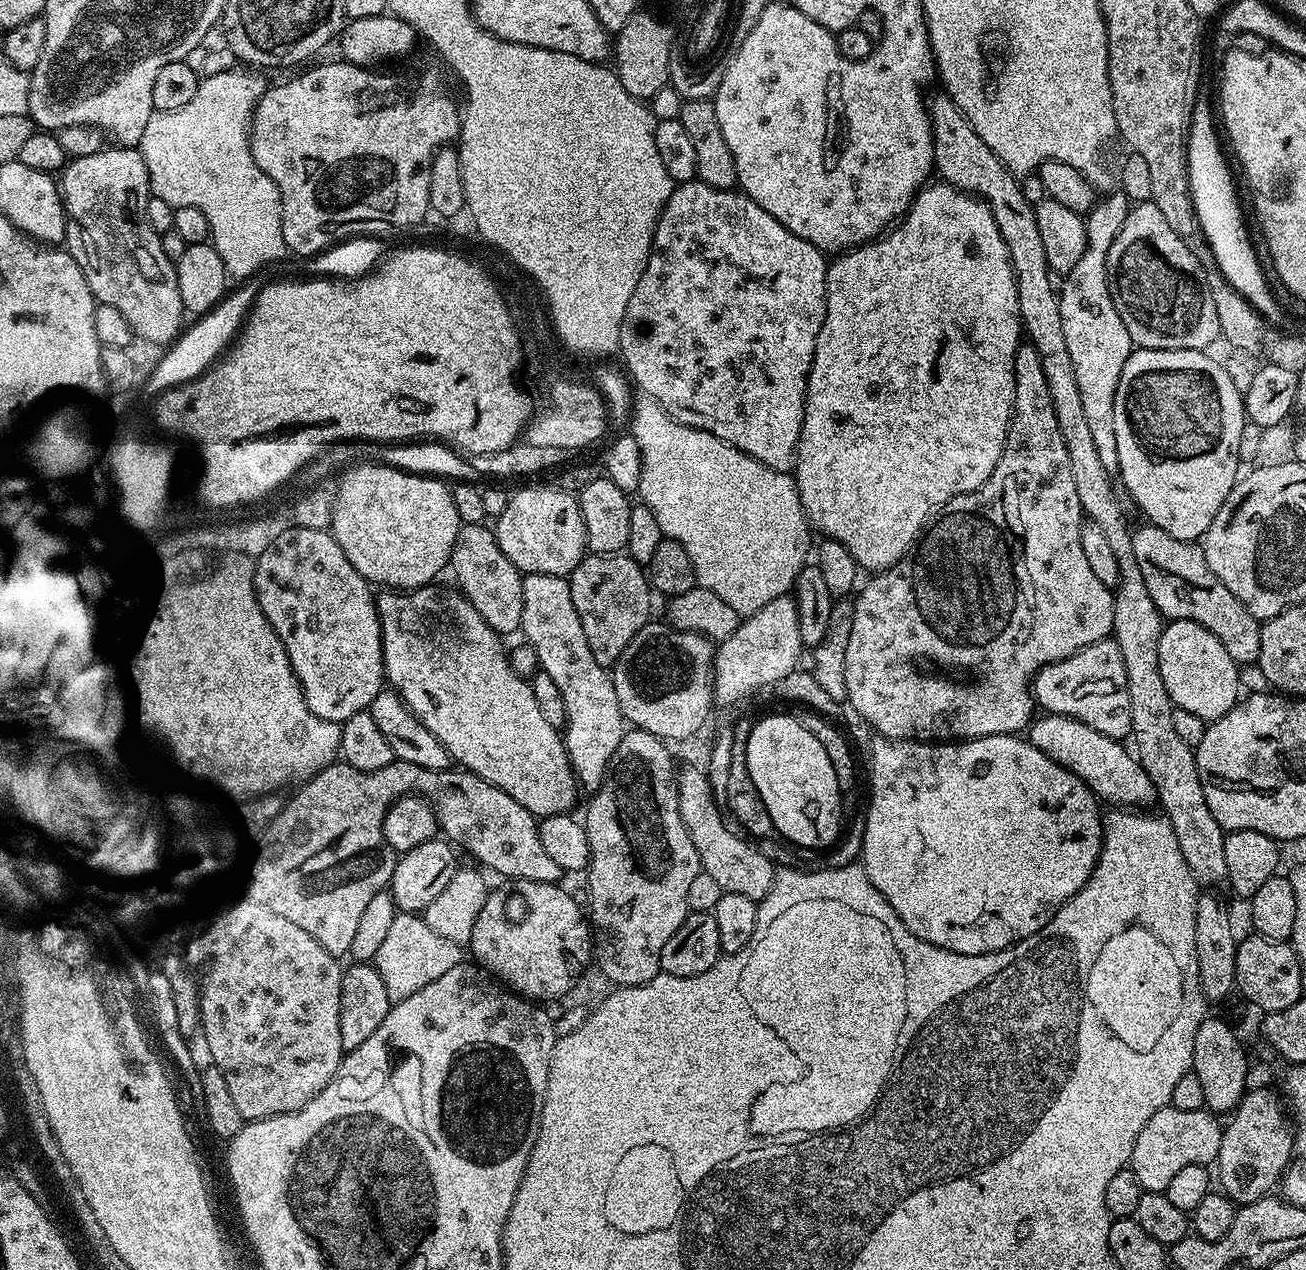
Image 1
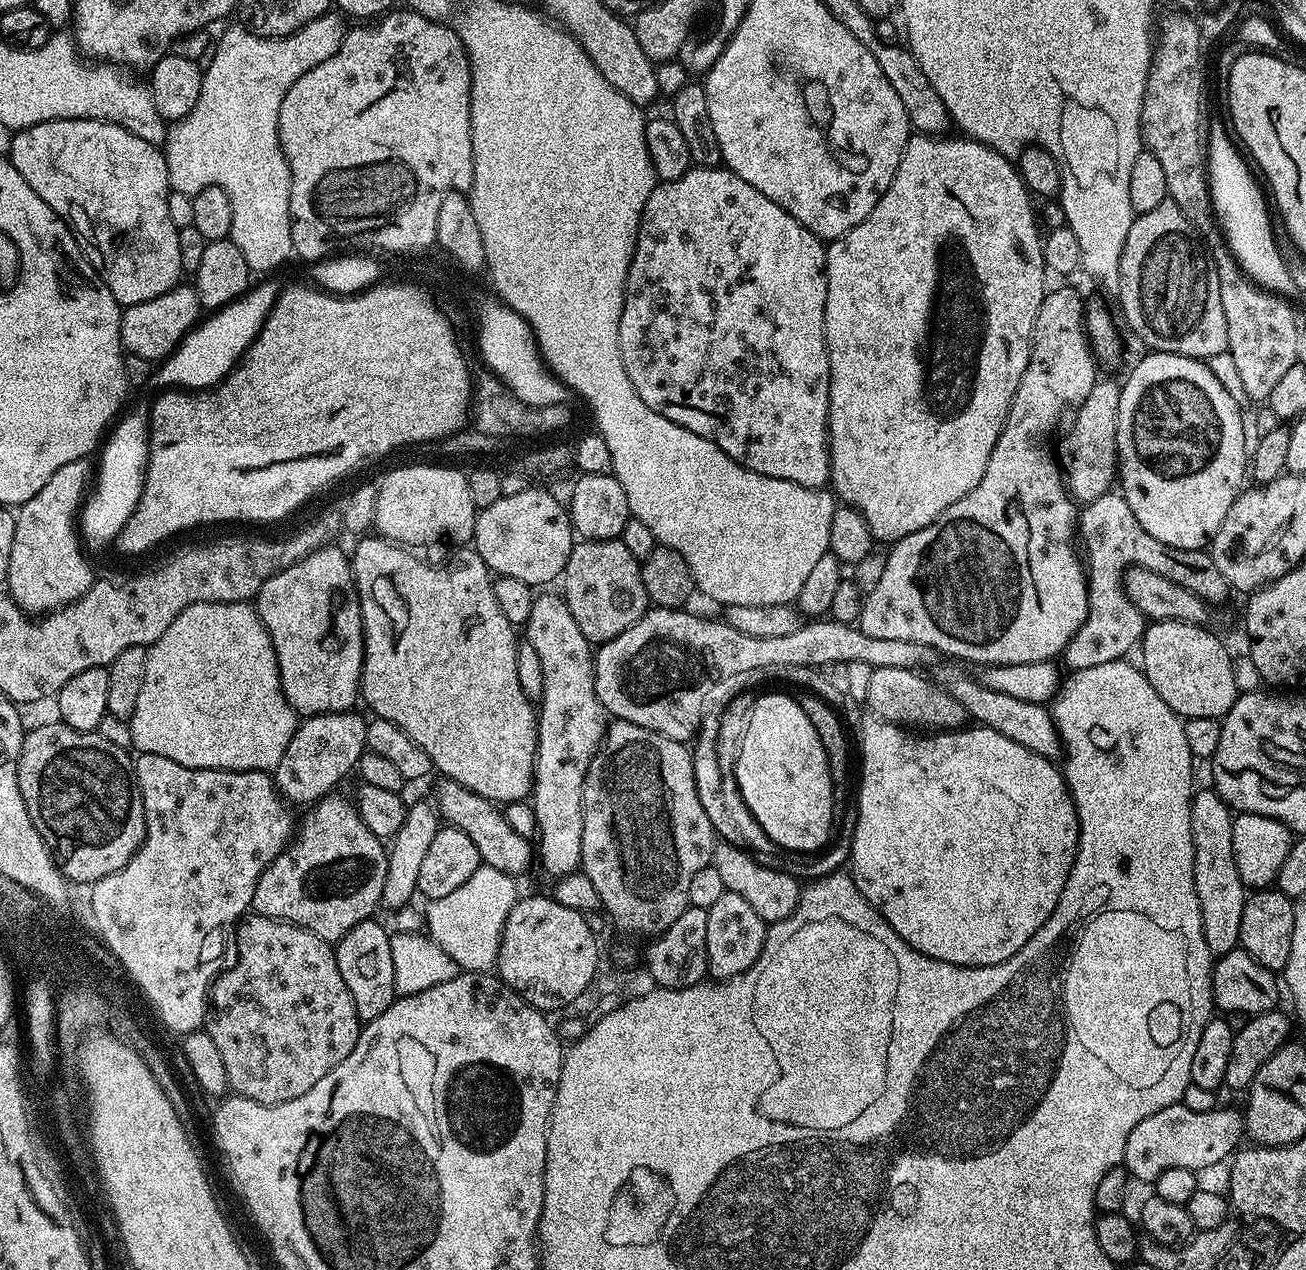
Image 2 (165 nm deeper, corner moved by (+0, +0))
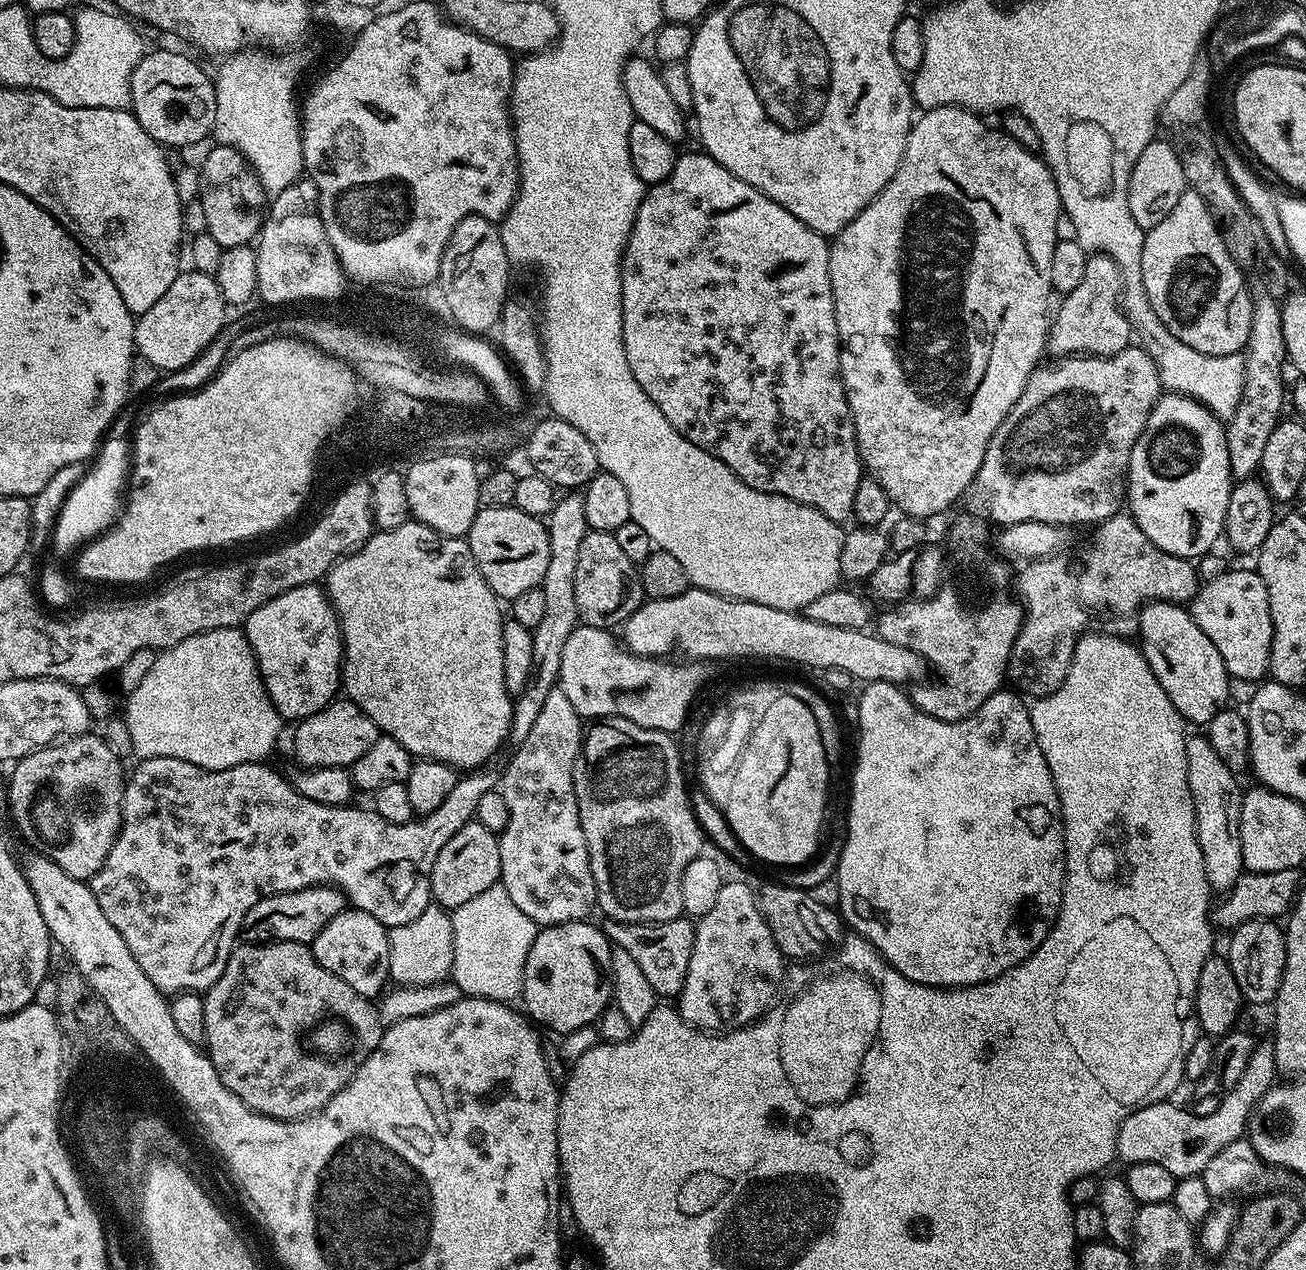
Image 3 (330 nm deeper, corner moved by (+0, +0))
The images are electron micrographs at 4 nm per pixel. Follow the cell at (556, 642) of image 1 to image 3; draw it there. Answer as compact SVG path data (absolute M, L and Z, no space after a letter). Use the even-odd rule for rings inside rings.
M559 686L552 688L550 694L546 697L546 703L542 706L542 711L538 713L538 719L535 720L533 728L530 729L530 734L526 734L524 741L515 749L516 757L509 762L508 769L505 767L502 772L502 795L506 802L508 821L504 831L499 833L498 836L500 841L499 883L504 885L506 894L510 894L510 899L518 905L518 910L522 910L522 914L528 915L536 925L545 928L555 924L569 924L575 920L588 920L591 917L592 908L594 912L594 909L597 907L596 887L594 886L594 878L590 870L586 834L582 834L582 822L578 818L578 802L574 798L574 766L580 753L580 745L584 739L584 734L585 729L582 727L582 718L574 710L574 706L570 704L570 698L566 698L566 694Z

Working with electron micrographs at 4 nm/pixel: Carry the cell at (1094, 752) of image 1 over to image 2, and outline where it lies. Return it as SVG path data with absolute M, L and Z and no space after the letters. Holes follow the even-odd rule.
M964 674L950 675L947 682L944 682L944 686L948 694L966 709L969 717L977 725L994 730L1018 742L1018 746L1026 746L1026 750L1045 756L1048 760L1055 761L1061 755L1060 735L1056 724L1052 721L1052 713L1045 705L1022 702L1022 698L1013 698L1010 694L990 690L975 677L970 678Z

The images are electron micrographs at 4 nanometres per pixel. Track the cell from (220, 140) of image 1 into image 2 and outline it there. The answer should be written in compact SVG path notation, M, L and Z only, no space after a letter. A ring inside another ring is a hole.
M336 10L325 12L323 16L314 18L314 22L288 36L260 36L243 26L226 29L220 36L220 42L215 45L216 53L210 68L203 71L202 90L194 110L186 114L186 118L175 121L168 129L168 137L164 139L162 151L166 158L171 191L194 197L198 190L206 190L206 186L218 186L226 190L230 208L234 210L230 238L234 246L242 250L242 258L246 258L249 273L272 274L275 268L293 259L290 214L292 175L284 152L280 149L278 110L282 110L282 98L286 98L286 90L290 90L290 86L294 86L294 82L298 82L306 70L314 70L314 66L326 62L326 58L338 54L338 46L342 46L345 31L345 17Z

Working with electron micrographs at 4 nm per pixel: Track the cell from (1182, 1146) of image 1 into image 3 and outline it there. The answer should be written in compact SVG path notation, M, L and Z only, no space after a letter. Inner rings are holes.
M1261 1039L1250 1054L1250 1062L1246 1062L1242 1078L1238 1078L1238 1082L1230 1091L1223 1093L1218 1110L1214 1110L1214 1114L1195 1116L1187 1107L1179 1108L1178 1105L1172 1104L1173 1102L1146 1106L1130 1114L1126 1122L1120 1124L1116 1155L1121 1161L1124 1159L1125 1165L1158 1162L1158 1166L1170 1170L1170 1174L1177 1178L1201 1175L1206 1162L1210 1162L1210 1158L1214 1158L1218 1150L1226 1150L1230 1142L1245 1135L1248 1120L1256 1108L1256 1103L1277 1080L1274 1046L1271 1039Z

